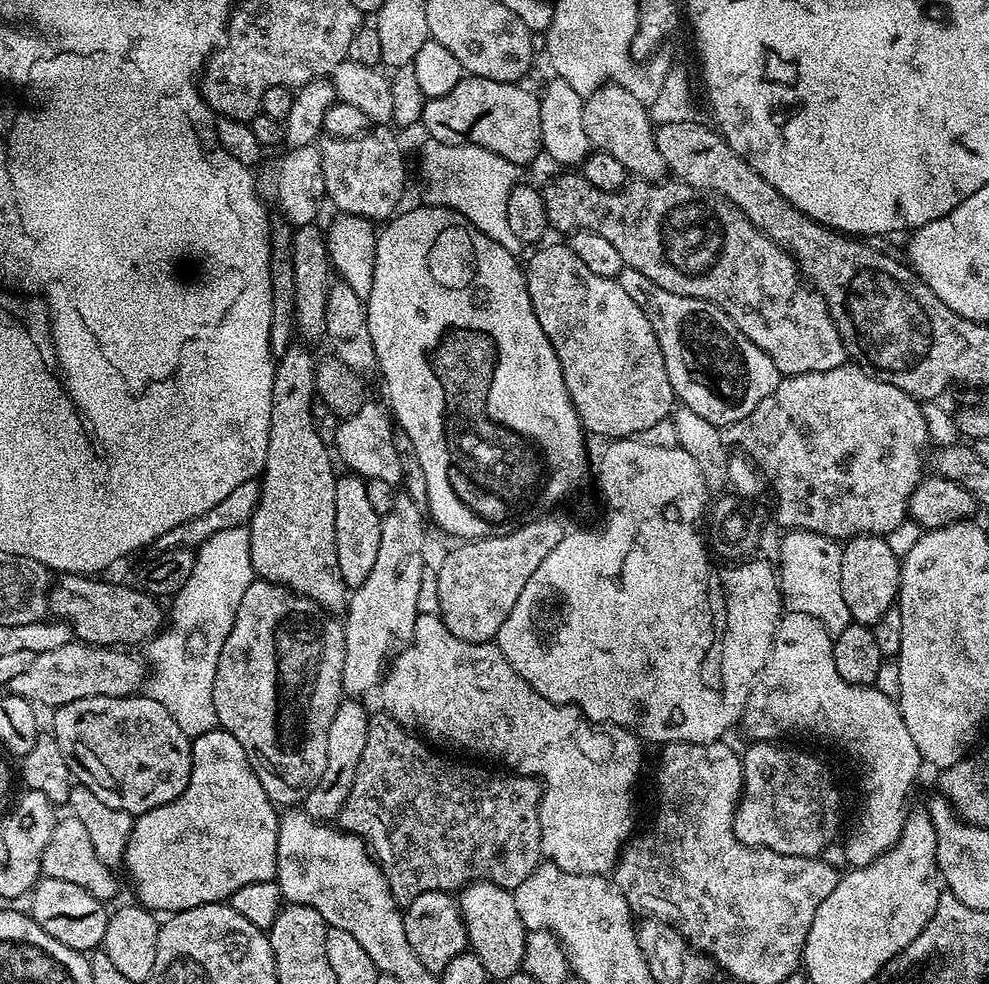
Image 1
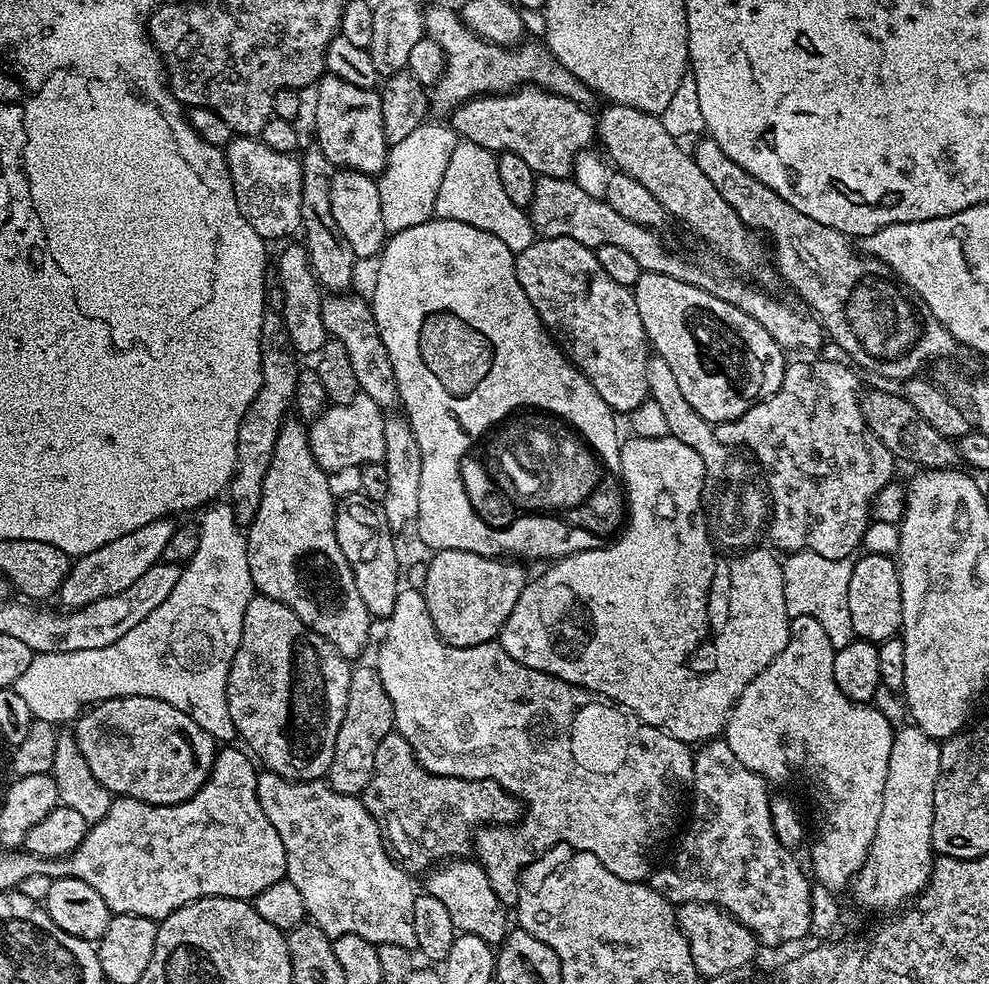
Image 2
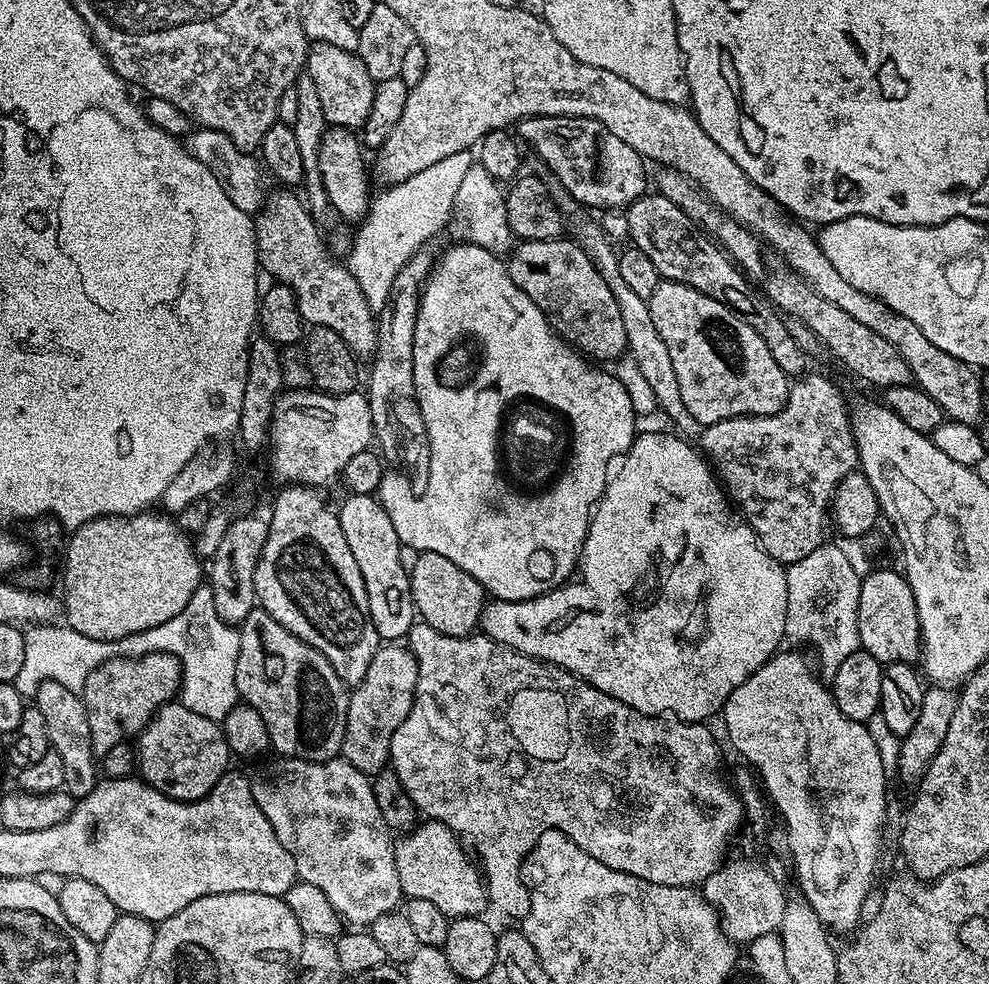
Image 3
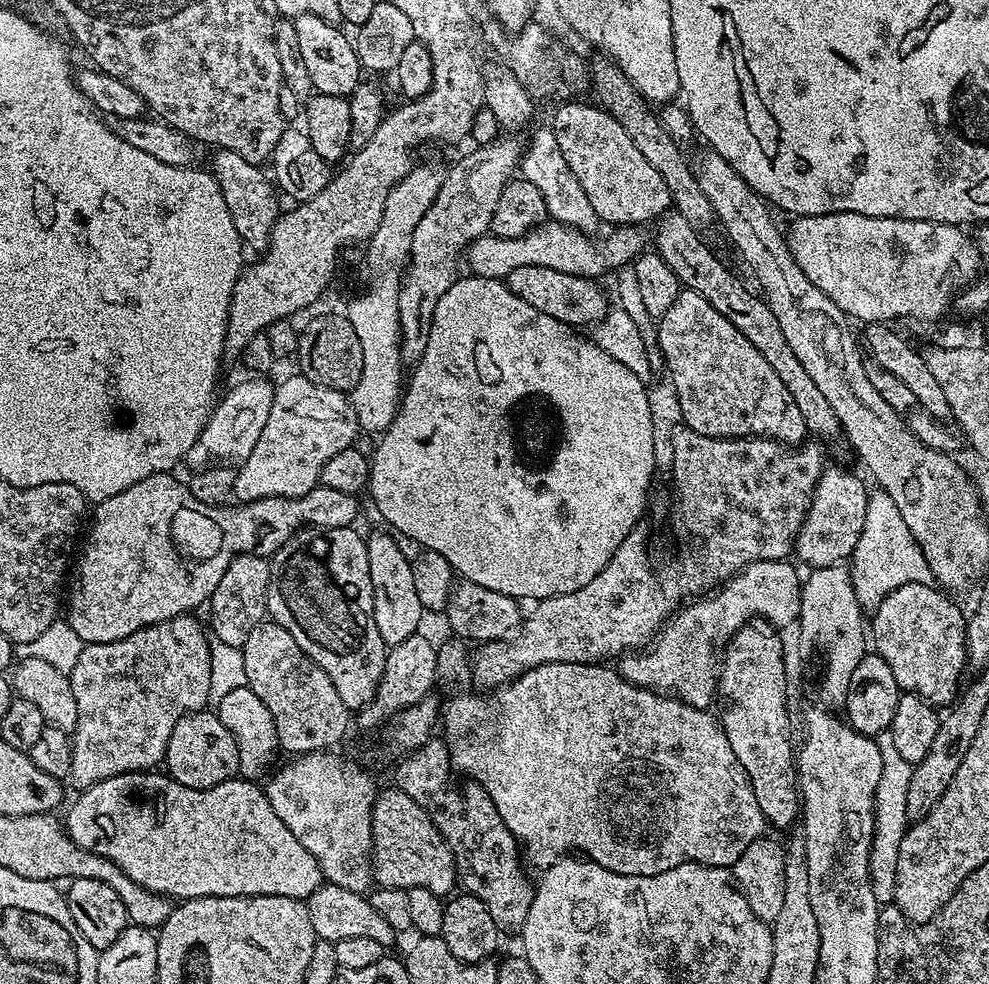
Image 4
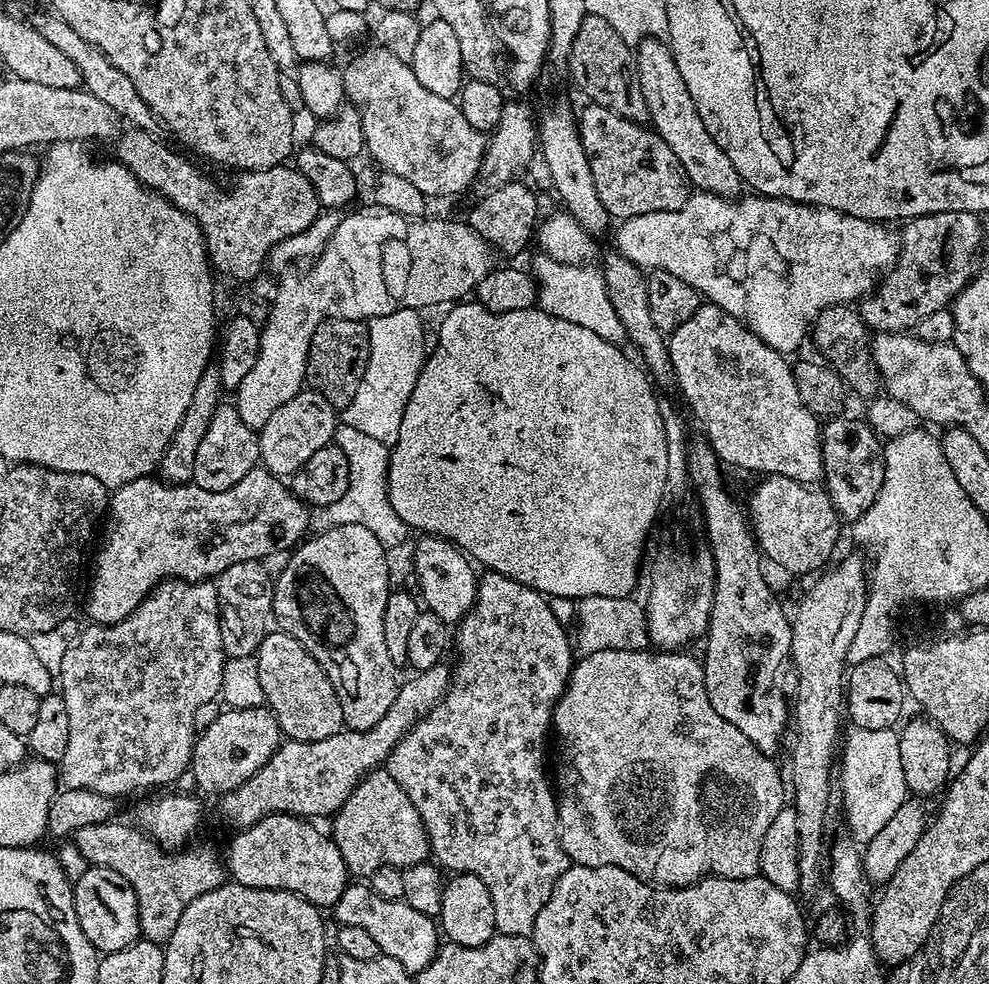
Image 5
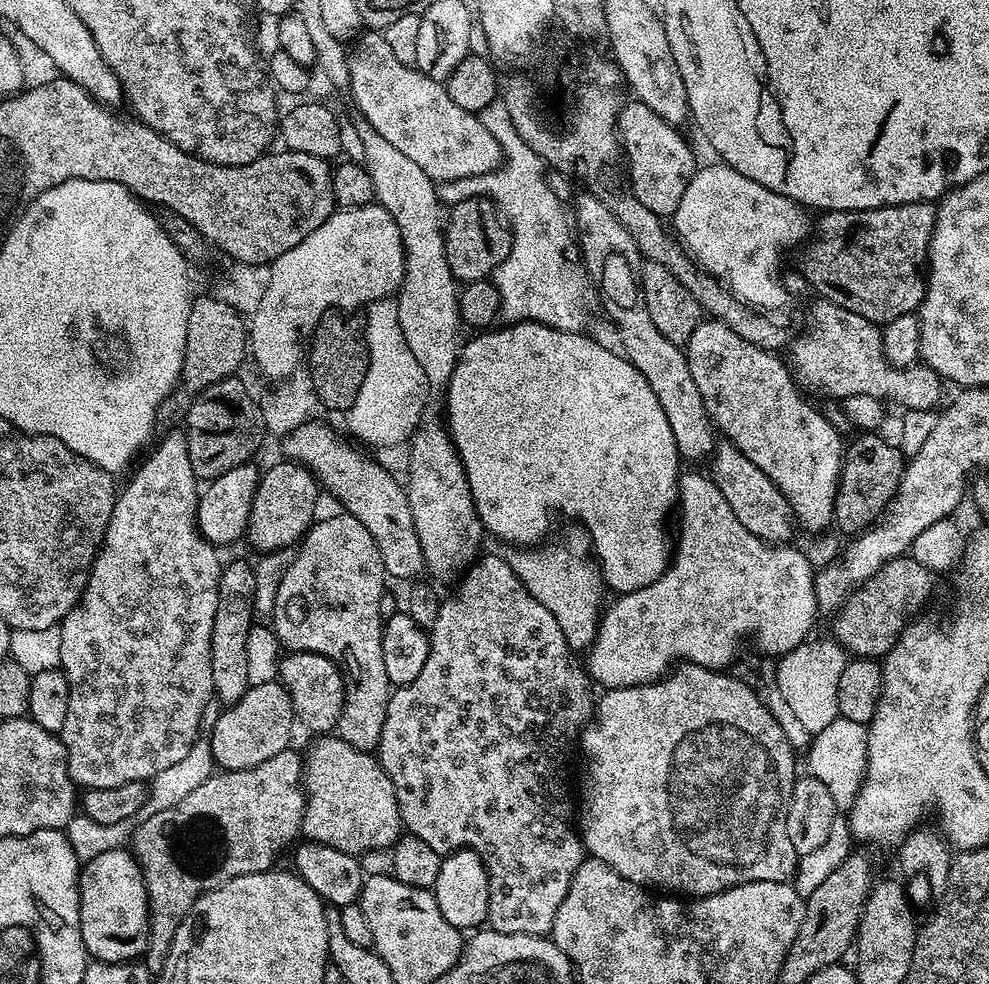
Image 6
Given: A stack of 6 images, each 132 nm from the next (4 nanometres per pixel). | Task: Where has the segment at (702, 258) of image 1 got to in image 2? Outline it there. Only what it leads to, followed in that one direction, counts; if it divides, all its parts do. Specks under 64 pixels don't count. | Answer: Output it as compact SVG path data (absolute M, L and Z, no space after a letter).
M537 176L536 185L534 186L534 198L528 203L526 211L529 218L532 219L532 226L537 237L546 240L550 238L574 238L574 242L582 242L582 246L593 250L606 246L607 244L610 246L622 246L622 250L627 250L628 253L638 261L641 272L666 274L670 278L678 278L690 286L698 286L702 290L706 290L710 294L722 298L722 302L730 302L734 306L738 306L738 310L750 314L754 318L754 322L758 322L758 326L762 326L762 330L766 330L770 334L770 338L774 338L774 342L778 342L778 346L783 348L785 353L792 354L792 352L798 351L799 348L804 351L801 352L804 354L815 353L812 351L819 346L820 336L822 340L822 329L819 319L813 318L811 315L808 315L809 317L803 316L798 309L791 308L790 305L783 304L780 300L775 300L772 294L761 290L755 283L749 282L739 275L719 276L718 273L711 272L710 269L703 268L702 265L695 264L694 261L687 260L686 257L679 256L676 252L671 252L671 250L656 237L657 233L653 231L653 229L642 226L638 222L630 222L630 218L622 218L622 214L618 214L618 210L614 210L614 206L610 206L603 199L590 197L572 178L562 176Z

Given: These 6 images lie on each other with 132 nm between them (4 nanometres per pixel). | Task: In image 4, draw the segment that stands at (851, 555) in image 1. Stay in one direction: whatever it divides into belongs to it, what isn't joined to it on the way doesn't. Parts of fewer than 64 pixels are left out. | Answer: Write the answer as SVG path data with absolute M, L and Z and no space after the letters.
M931 583L900 586L870 616L870 640L876 643L875 655L890 666L901 693L917 696L933 706L948 706L957 699L956 683L966 672L966 616L943 594Z

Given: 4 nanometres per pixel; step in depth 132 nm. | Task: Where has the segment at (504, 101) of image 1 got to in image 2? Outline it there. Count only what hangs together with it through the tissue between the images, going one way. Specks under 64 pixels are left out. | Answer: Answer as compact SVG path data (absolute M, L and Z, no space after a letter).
M535 86L499 96L475 96L450 114L450 127L461 141L488 148L493 154L518 154L537 176L573 175L573 160L598 136L598 124L587 107Z

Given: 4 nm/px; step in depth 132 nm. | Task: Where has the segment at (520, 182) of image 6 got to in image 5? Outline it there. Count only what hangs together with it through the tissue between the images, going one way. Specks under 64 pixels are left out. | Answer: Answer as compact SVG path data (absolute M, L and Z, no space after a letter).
M543 254L537 257L534 279L539 307L558 318L566 318L566 322L578 322L578 326L594 330L594 334L598 334L598 338L606 338L606 342L623 345L626 340L624 327L610 302L603 271L599 267L588 268L592 266L587 263L567 264Z

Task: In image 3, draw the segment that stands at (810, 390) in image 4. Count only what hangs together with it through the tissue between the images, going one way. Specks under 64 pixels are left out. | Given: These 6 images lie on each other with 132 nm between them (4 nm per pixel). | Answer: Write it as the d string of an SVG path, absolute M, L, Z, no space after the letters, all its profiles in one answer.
M659 194L639 196L633 204L628 205L626 217L631 243L642 250L650 262L654 262L661 278L672 280L675 284L685 284L706 294L706 298L722 302L732 312L737 312L756 331L758 338L766 342L774 362L778 362L786 375L799 378L805 374L810 360L798 343L794 342L793 335L786 330L784 316L768 303L748 277L725 256L723 248L713 243L703 231L693 227L691 218L681 208L674 206L670 198Z

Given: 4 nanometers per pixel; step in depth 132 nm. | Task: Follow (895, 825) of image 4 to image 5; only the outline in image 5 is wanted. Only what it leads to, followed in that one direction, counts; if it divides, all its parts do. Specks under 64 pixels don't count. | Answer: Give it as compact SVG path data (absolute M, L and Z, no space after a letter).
M851 727L850 732L845 733L842 747L842 768L838 770L838 786L843 792L843 815L850 830L849 837L860 846L868 844L874 836L888 822L889 818L895 814L902 803L908 798L908 787L905 782L905 775L902 771L901 754L898 749L900 741L899 733L893 728L883 728L882 730L866 730L865 727Z

